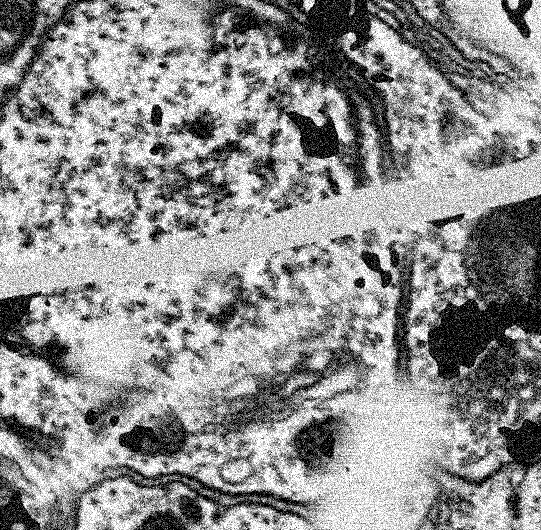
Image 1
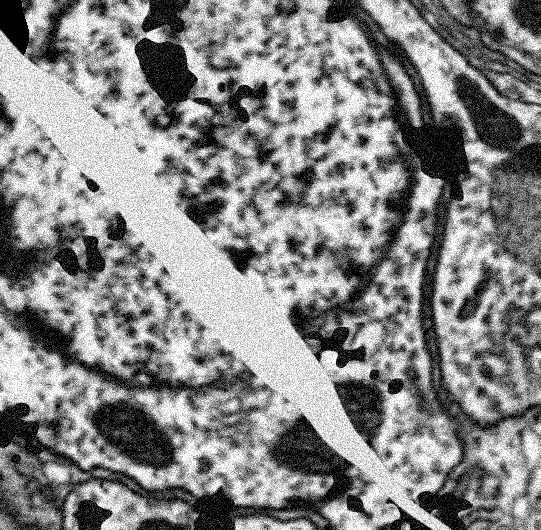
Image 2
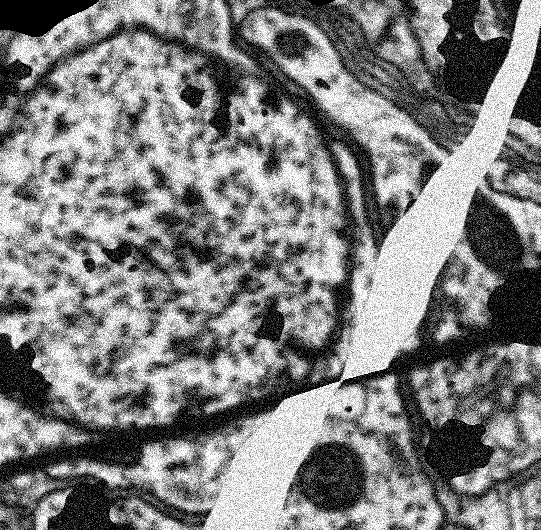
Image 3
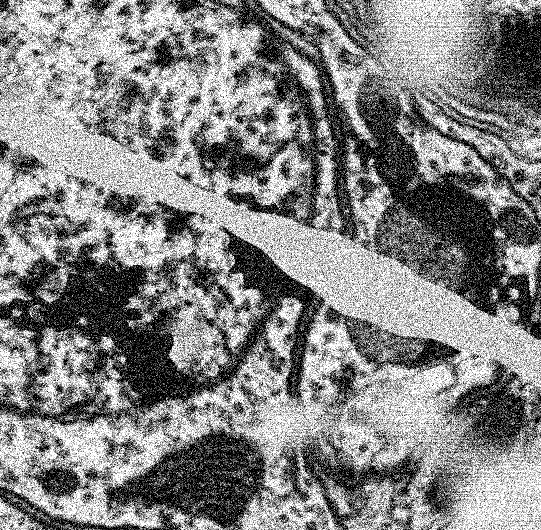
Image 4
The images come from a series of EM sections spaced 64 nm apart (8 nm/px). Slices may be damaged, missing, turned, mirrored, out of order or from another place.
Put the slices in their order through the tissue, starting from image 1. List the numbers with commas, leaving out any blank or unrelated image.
1, 3, 2, 4

